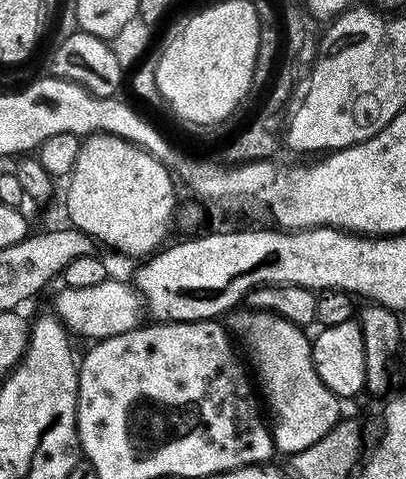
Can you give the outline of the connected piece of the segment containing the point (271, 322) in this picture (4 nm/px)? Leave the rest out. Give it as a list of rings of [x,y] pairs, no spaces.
[[[251,309],[233,310],[227,316],[226,327],[237,340],[240,338],[244,342],[244,347],[248,350],[249,360],[247,359],[247,362],[250,367],[250,362],[252,362],[253,368],[251,367],[251,370],[254,375],[254,370],[256,370],[257,376],[255,375],[255,378],[258,383],[258,378],[260,378],[261,384],[259,383],[259,386],[262,388],[262,399],[270,412],[272,422],[270,430],[275,450],[277,452],[285,451],[285,456],[291,457],[295,451],[310,449],[310,445],[314,445],[314,441],[322,441],[322,437],[326,437],[326,433],[330,433],[330,429],[335,427],[341,418],[340,407],[342,407],[342,403],[330,389],[326,389],[322,377],[318,377],[318,373],[314,369],[312,344],[309,336],[304,336],[307,335],[305,328],[295,327],[290,321],[286,321],[269,311],[254,311]]]

